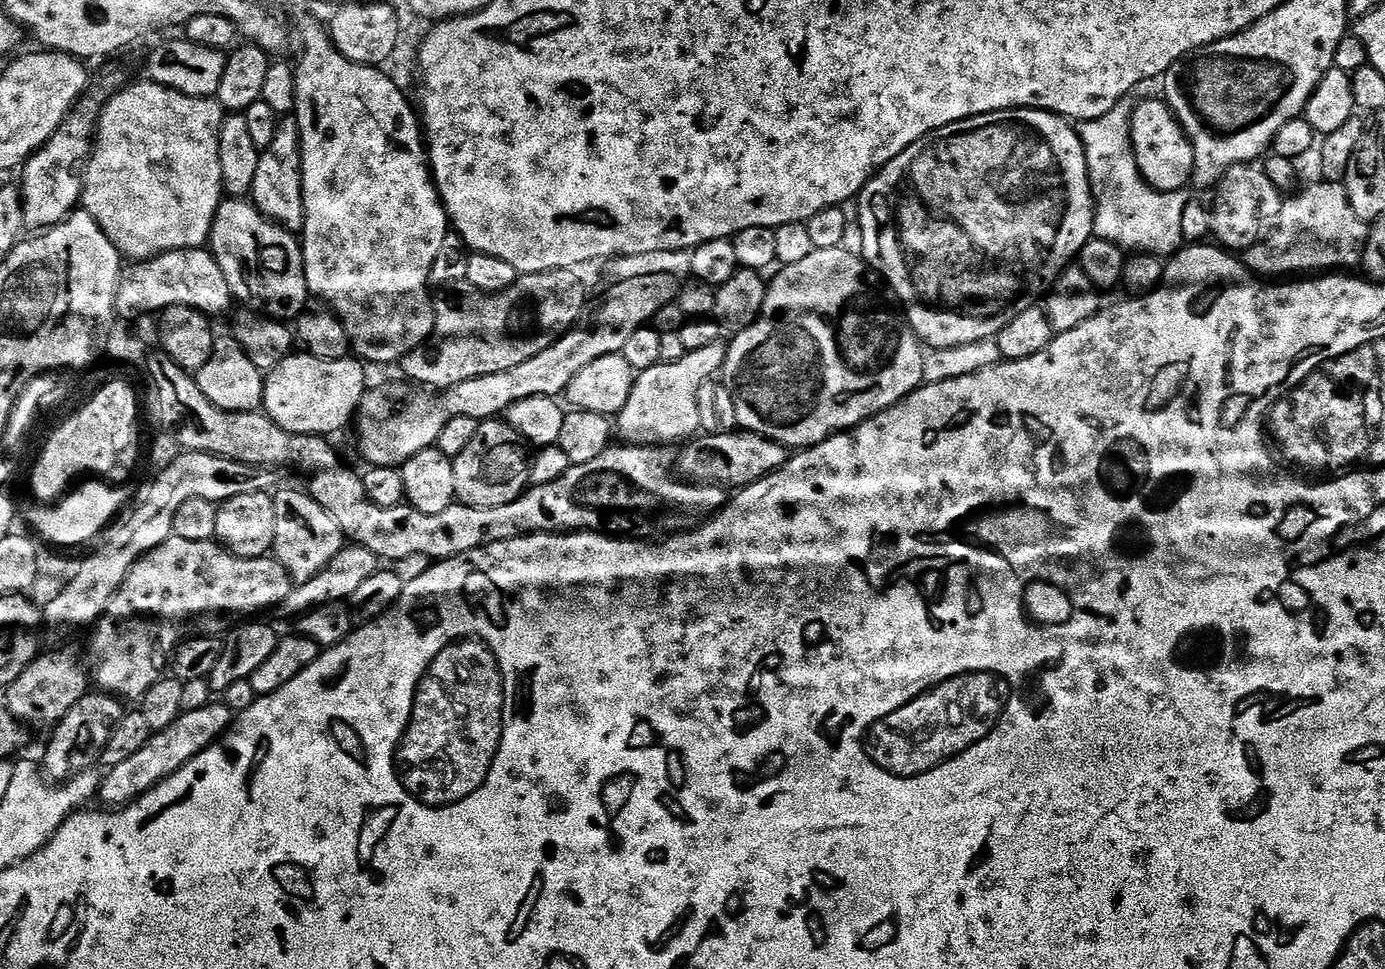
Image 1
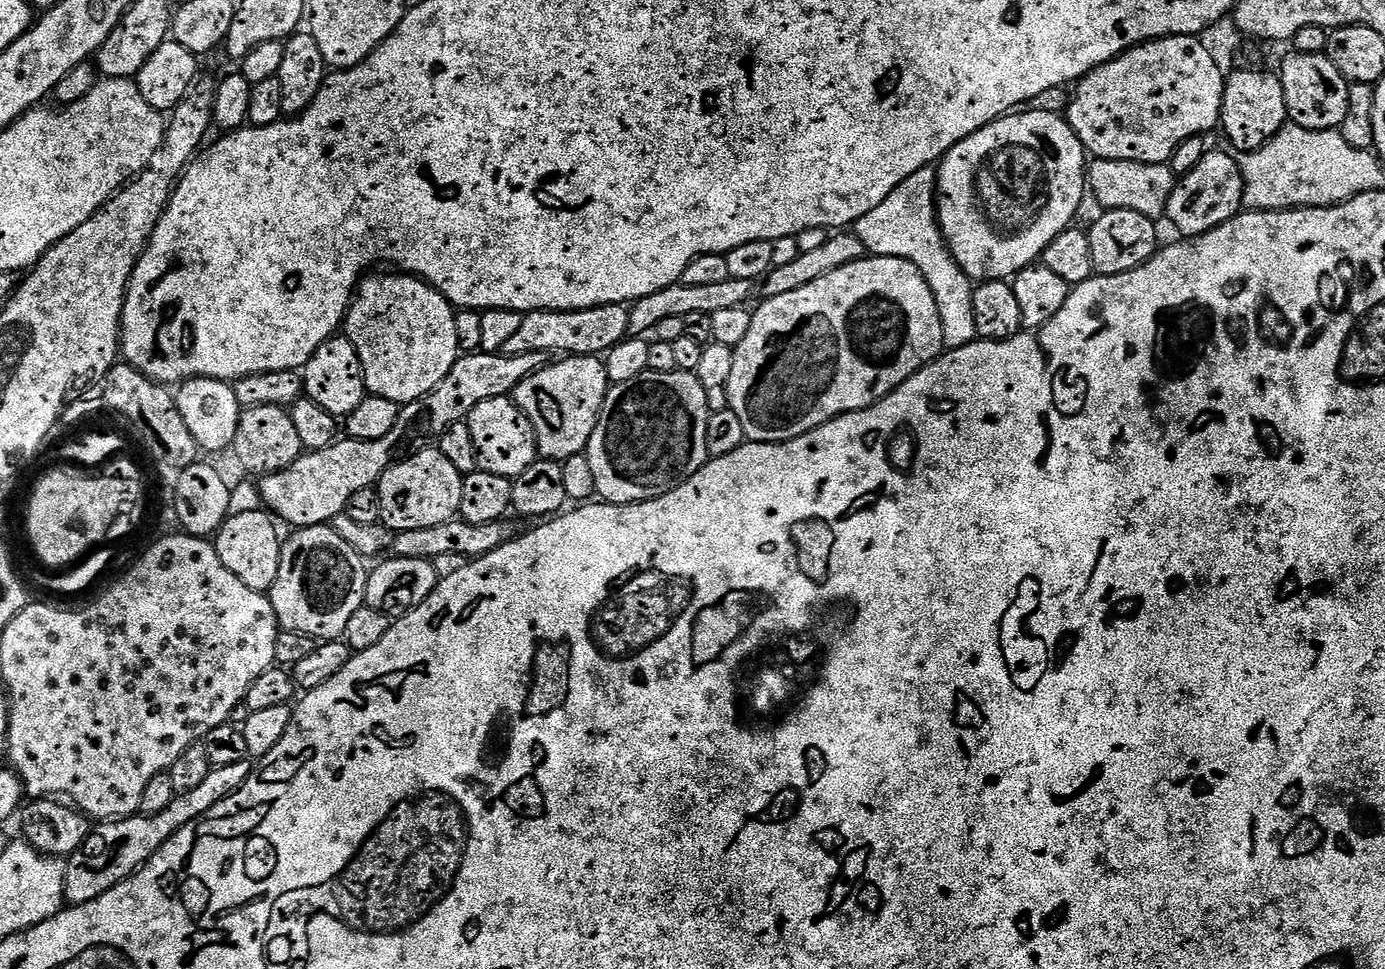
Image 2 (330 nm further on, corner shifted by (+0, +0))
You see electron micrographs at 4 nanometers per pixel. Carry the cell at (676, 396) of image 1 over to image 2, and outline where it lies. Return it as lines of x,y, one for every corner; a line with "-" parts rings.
649,370
637,380
612,384
600,421
586,449
590,470
594,474
596,496
609,504
640,504
644,500
665,496
686,483
710,459
706,446
709,415
706,390
702,390
702,382
694,372

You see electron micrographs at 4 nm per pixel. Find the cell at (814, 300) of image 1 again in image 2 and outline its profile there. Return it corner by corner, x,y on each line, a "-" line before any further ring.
867,255
863,260
842,266
838,270
828,272
822,278
818,278
809,284
795,286
789,292
780,292
772,296
760,309
752,312
750,334
742,338
742,342
736,345
734,351
734,370
730,374
728,383
728,407
738,418
742,418
745,437
754,444
784,444
787,440
793,440
799,436
805,436
807,432
813,432
818,426
844,416
847,412
857,412
885,400
887,396
898,386
906,383
914,373
931,364
945,351
944,327
938,310
936,296
928,285
928,279
908,260
894,258
893,256

